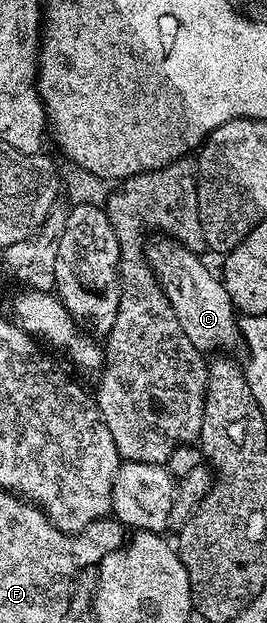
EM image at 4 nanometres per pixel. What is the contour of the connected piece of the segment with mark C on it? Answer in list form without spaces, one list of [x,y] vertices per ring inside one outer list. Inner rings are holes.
[[[165,235],[155,238],[150,246],[145,246],[146,263],[154,273],[158,286],[166,292],[168,303],[184,335],[188,335],[190,342],[203,355],[210,355],[215,351],[230,351],[228,349],[236,343],[238,345],[240,341],[240,317],[225,285],[215,274],[214,277],[210,274],[209,267],[201,261],[203,258],[199,254],[185,249],[178,241],[172,241]]]

